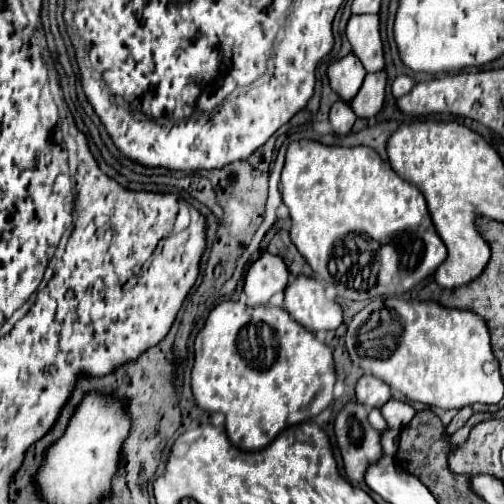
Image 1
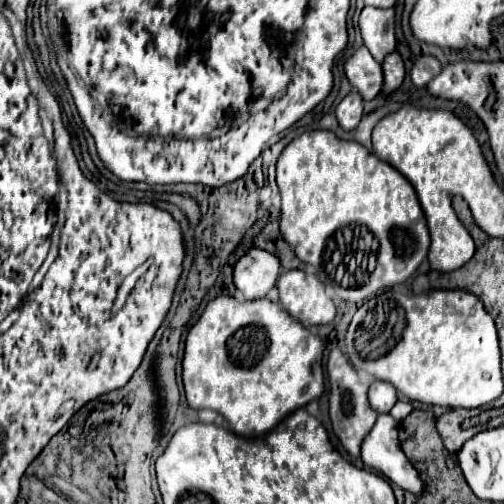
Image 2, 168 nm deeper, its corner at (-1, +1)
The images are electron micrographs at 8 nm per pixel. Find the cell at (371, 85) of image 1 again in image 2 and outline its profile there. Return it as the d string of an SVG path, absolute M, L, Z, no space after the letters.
M394 51L394 53L390 53L390 55L384 59L382 67L384 67L384 89L382 89L382 93L390 93L390 91L394 91L396 87L400 87L402 81L404 81L404 77L406 77L404 59L400 57L398 51Z

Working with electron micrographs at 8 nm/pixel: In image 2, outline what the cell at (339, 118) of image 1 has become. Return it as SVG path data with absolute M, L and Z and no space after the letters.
M352 91L350 95L346 95L342 99L342 103L338 105L336 109L336 117L338 117L338 123L342 129L350 131L350 129L356 129L360 119L362 119L362 111L364 111L364 105L362 105L362 95L358 91Z

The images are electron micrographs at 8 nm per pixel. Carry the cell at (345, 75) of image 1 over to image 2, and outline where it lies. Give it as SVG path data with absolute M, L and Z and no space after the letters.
M360 47L346 61L346 77L354 89L358 89L364 101L372 101L382 91L382 65L370 55L366 47Z

